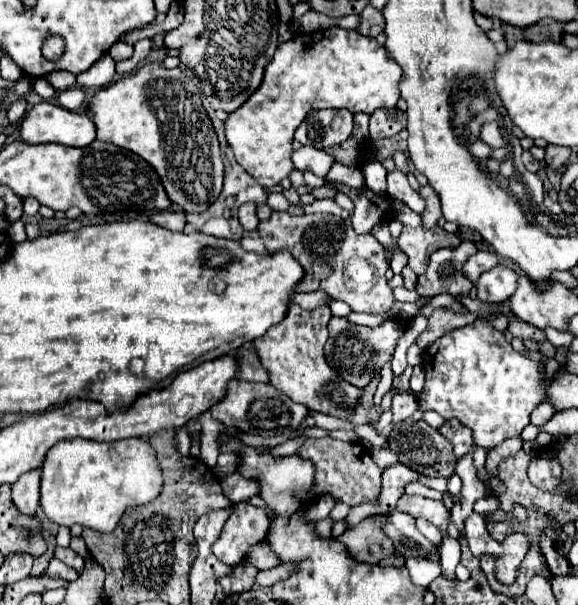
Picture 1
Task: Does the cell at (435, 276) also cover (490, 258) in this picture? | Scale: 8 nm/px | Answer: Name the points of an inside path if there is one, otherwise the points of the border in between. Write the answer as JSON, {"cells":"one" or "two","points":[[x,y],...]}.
{"cells":"two","points":[[475,284],[464,273],[464,265],[478,251]]}

